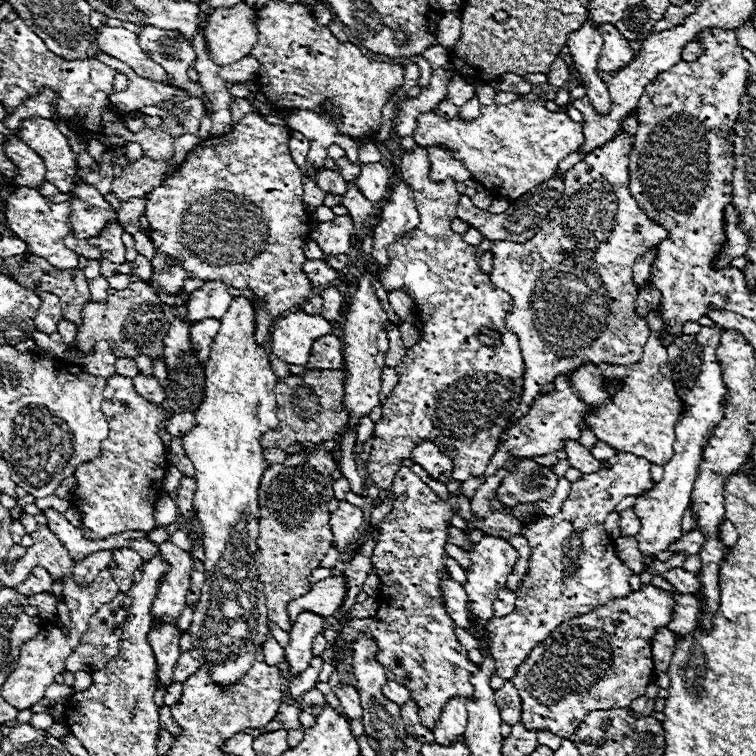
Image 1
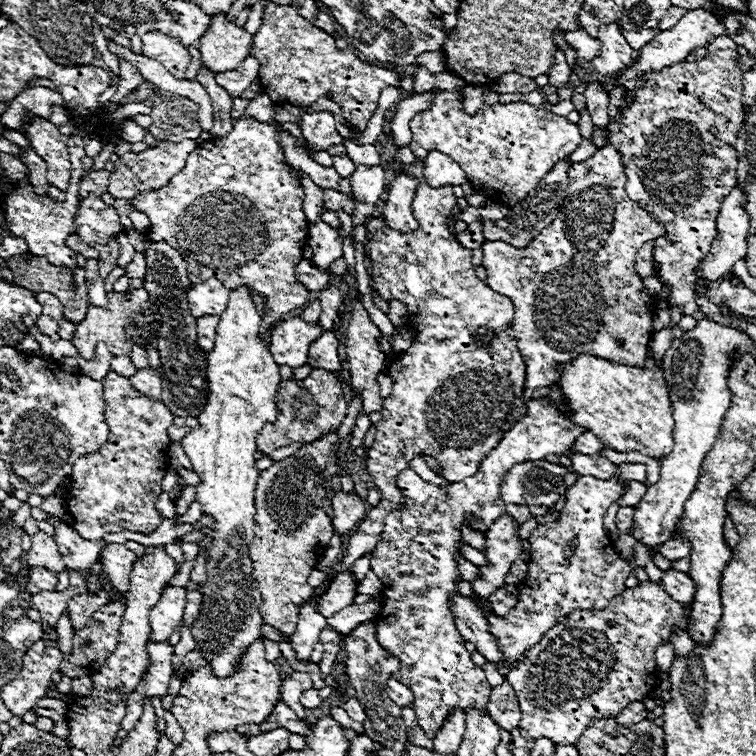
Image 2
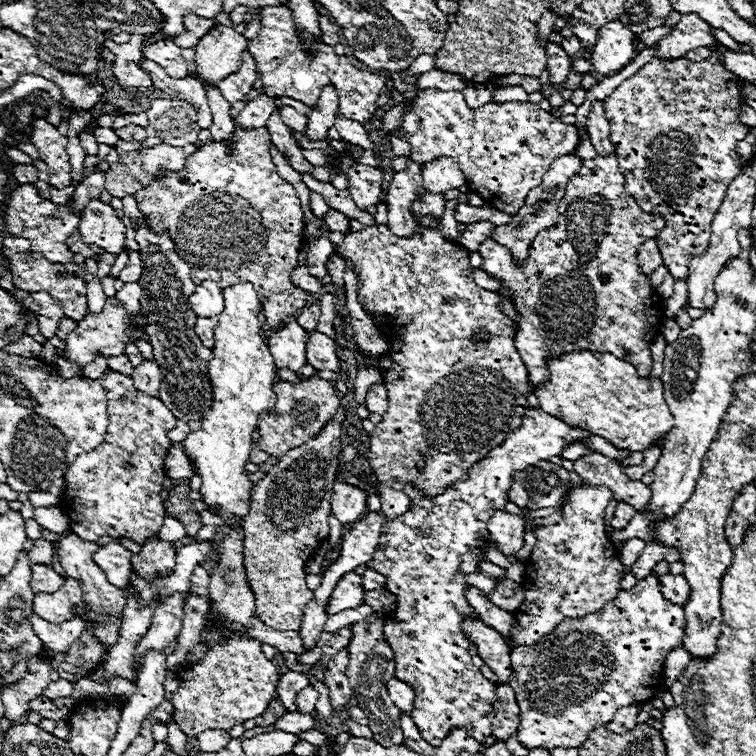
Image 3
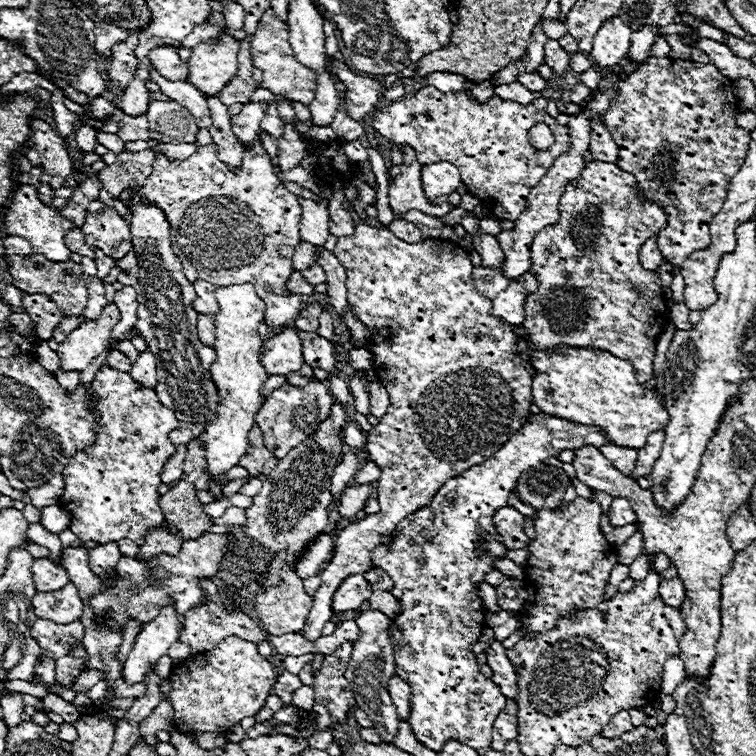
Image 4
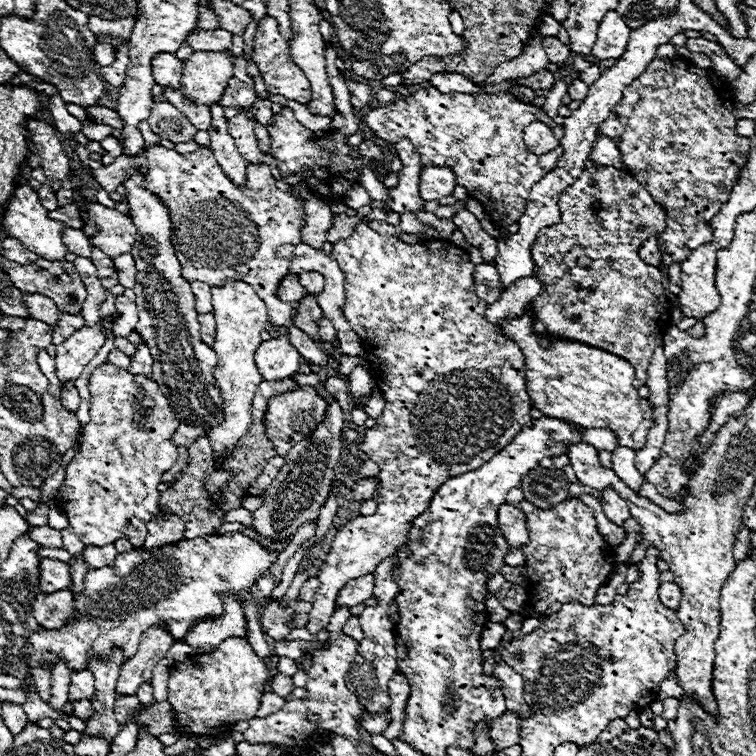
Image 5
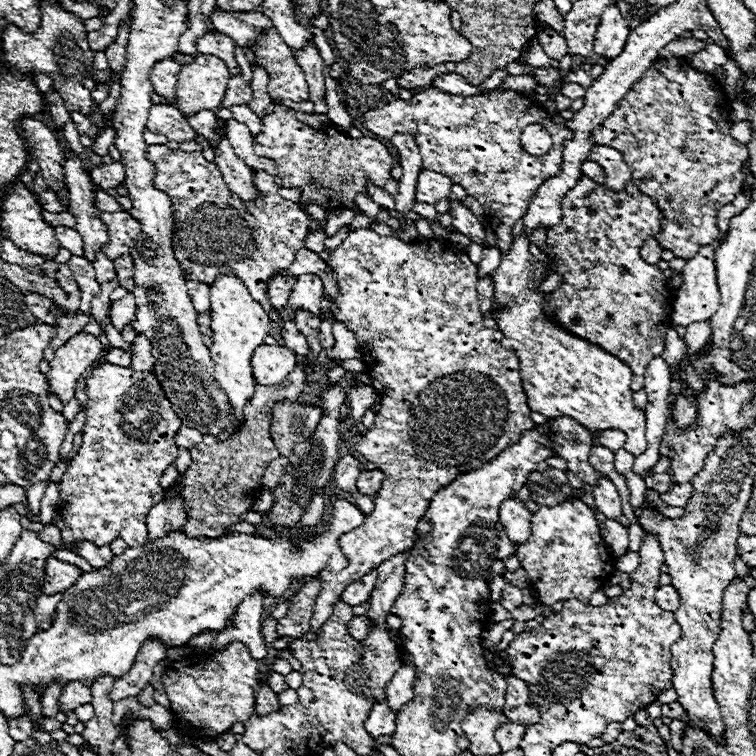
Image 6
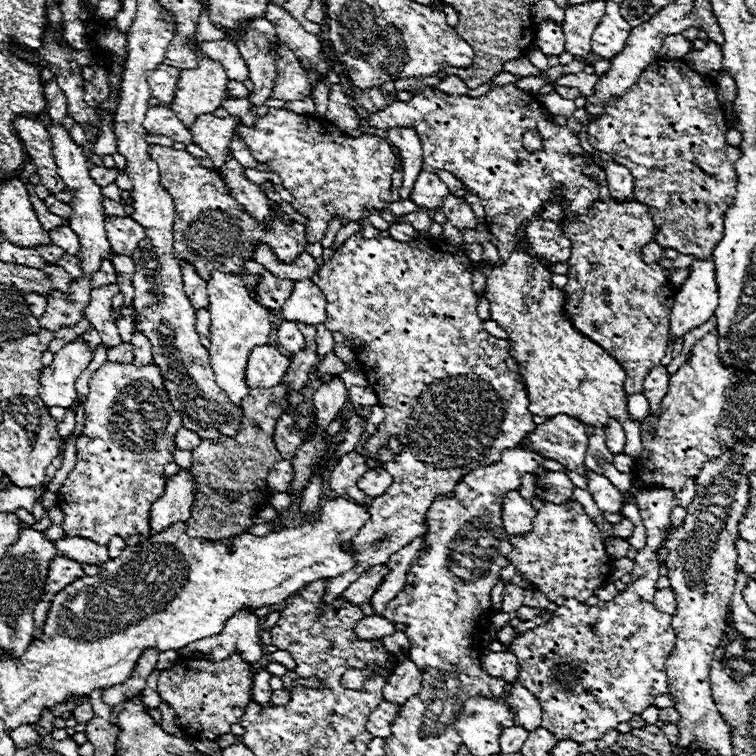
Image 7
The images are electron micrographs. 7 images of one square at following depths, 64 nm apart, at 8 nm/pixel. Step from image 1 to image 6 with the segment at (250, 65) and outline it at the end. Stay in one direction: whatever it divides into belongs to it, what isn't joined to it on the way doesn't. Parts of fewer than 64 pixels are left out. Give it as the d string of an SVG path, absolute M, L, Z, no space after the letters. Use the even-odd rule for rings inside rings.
M232 76L228 80L228 92L224 96L224 104L226 108L230 108L232 104L248 104L252 100L252 88L248 84L244 84L242 76Z

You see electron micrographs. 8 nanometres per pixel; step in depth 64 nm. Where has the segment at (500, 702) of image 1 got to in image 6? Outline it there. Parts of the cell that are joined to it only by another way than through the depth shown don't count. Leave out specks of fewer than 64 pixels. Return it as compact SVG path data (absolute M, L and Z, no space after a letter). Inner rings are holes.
M514 722L504 724L504 728L498 728L496 730L496 740L498 740L502 752L520 748L520 742L524 738L524 732L526 732L526 728L520 726L520 724L514 724Z

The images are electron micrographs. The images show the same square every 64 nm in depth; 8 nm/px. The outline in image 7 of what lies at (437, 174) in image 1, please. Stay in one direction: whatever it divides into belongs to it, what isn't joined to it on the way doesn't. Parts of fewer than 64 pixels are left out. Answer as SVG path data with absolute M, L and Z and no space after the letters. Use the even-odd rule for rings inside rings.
M420 172L414 190L410 194L410 200L426 210L440 208L442 200L448 196L448 186L432 172Z

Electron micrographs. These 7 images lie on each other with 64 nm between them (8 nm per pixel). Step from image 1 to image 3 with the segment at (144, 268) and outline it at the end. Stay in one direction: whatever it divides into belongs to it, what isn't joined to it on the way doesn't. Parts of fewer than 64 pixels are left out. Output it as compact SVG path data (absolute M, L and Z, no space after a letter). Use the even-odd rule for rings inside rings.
M130 252L130 254L128 254L128 264L126 264L126 268L120 272L118 278L120 278L124 284L128 284L128 282L136 282L136 280L140 278L140 274L142 274L140 254L138 254L138 252Z

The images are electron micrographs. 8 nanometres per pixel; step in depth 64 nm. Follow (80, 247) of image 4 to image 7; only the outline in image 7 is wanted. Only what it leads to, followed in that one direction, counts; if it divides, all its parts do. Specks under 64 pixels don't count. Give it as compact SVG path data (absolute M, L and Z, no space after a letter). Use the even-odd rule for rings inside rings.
M58 226L58 228L50 230L50 238L64 252L68 252L68 254L76 254L78 252L78 236L70 230L70 226Z

